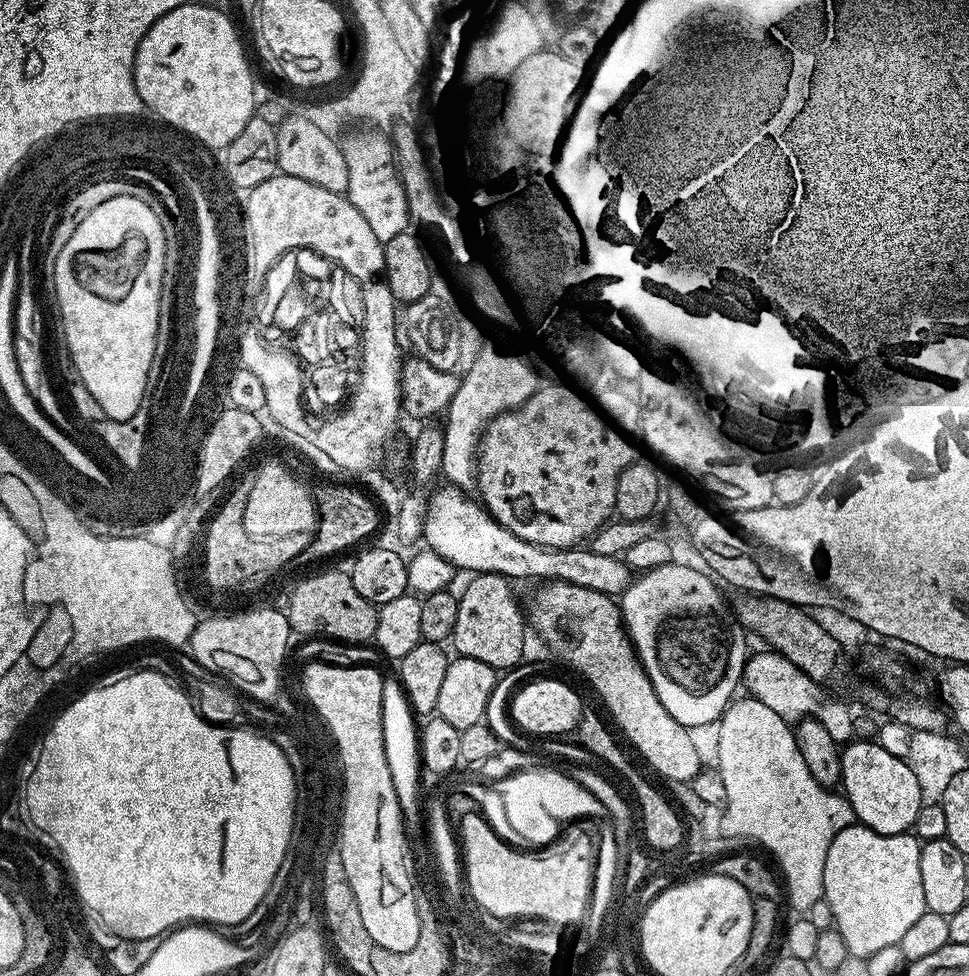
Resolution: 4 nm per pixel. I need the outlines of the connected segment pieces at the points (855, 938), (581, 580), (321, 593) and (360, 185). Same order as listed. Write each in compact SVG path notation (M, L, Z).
M854 822L841 830L826 852L824 867L824 895L822 899L830 906L832 923L846 942L849 957L867 958L886 950L886 946L897 946L902 934L910 930L918 918L926 911L922 894L921 841L915 835L887 836L878 834L865 824Z
M443 487L435 489L429 497L422 540L429 551L438 554L455 569L475 575L496 573L509 580L536 578L540 580L538 582L573 584L613 598L619 598L627 591L630 571L621 557L603 557L579 547L553 550L526 543L501 527L479 503L471 505L457 487Z
M347 571L320 572L317 576L308 576L296 589L291 589L289 606L286 611L289 629L300 636L325 636L328 640L341 640L344 644L364 644L376 635L377 605L366 602L358 590L354 590L354 582Z
M358 132L341 143L347 166L348 201L362 214L370 225L370 230L380 243L407 231L409 218L407 202L401 182L393 164L391 143L382 135L372 132Z

